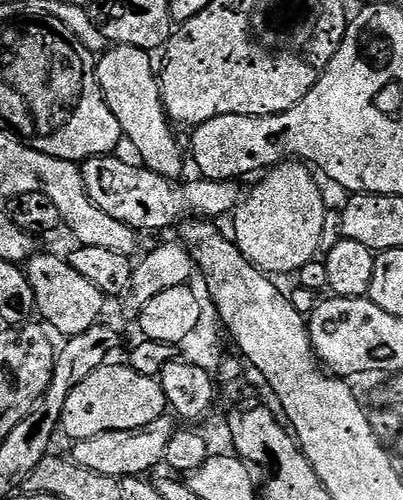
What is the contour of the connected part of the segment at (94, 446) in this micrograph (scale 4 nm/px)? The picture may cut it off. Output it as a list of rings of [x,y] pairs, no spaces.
[[[165,416],[146,424],[140,430],[115,430],[90,436],[71,447],[70,457],[82,468],[90,468],[90,472],[98,472],[107,478],[119,480],[151,475],[151,470],[156,465],[159,467],[166,456],[166,444],[170,444],[174,433],[171,421],[171,417]]]

